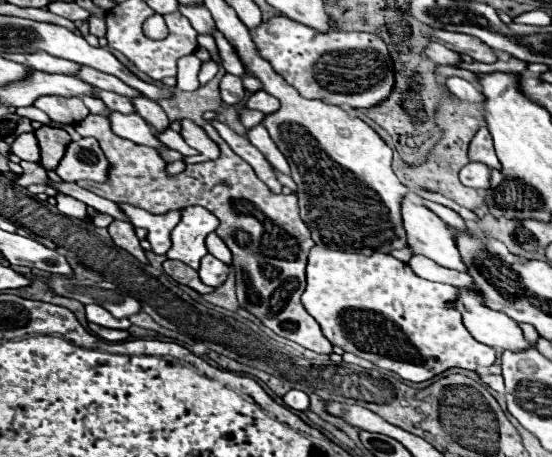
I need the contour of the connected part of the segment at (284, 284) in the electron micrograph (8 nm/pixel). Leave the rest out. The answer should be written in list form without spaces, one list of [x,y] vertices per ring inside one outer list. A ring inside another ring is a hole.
[[[89,115],[81,123],[85,123],[85,131],[91,131],[89,135],[95,135],[109,161],[109,181],[105,181],[105,185],[97,185],[95,181],[79,181],[79,187],[115,203],[141,207],[155,215],[191,205],[205,207],[219,219],[217,235],[233,253],[239,307],[253,313],[279,337],[295,341],[297,345],[321,355],[333,353],[333,345],[323,337],[317,321],[301,305],[307,253],[315,243],[309,227],[299,217],[299,205],[293,193],[273,195],[267,185],[257,179],[253,169],[245,165],[245,161],[241,161],[241,157],[237,157],[225,141],[221,141],[209,121],[201,127],[219,145],[221,155],[215,161],[187,164],[185,171],[179,175],[165,173],[167,161],[161,159],[155,149],[117,137],[111,131],[107,117]]]

